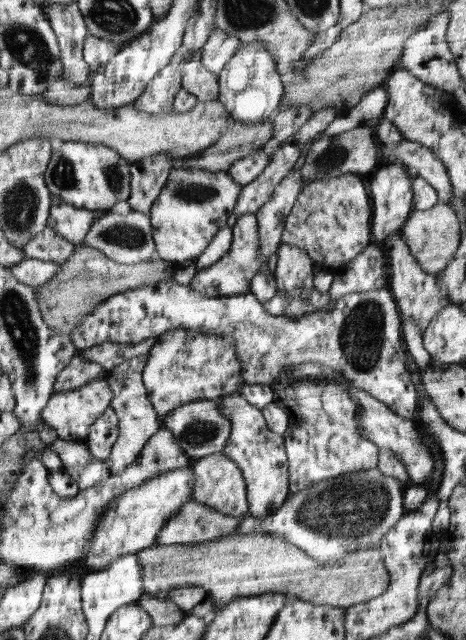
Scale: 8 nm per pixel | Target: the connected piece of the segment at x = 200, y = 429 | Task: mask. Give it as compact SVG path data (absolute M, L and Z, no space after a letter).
M220 399L189 402L176 408L176 410L172 410L162 422L165 428L172 430L174 436L192 460L197 461L205 455L223 452L228 444L228 439L231 438L232 422L229 417L224 415L220 407Z

